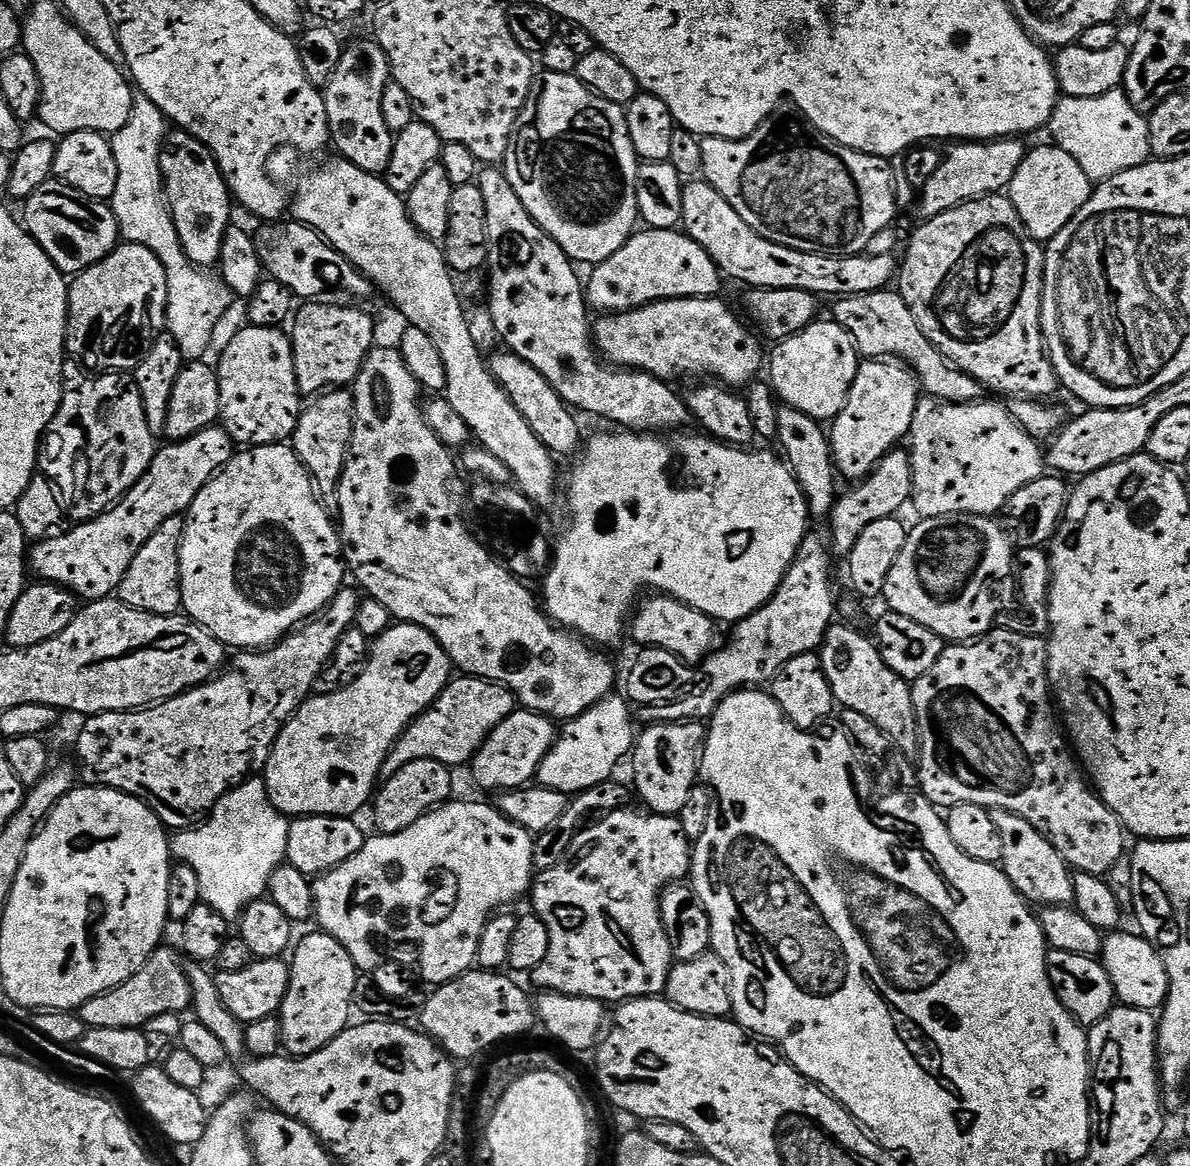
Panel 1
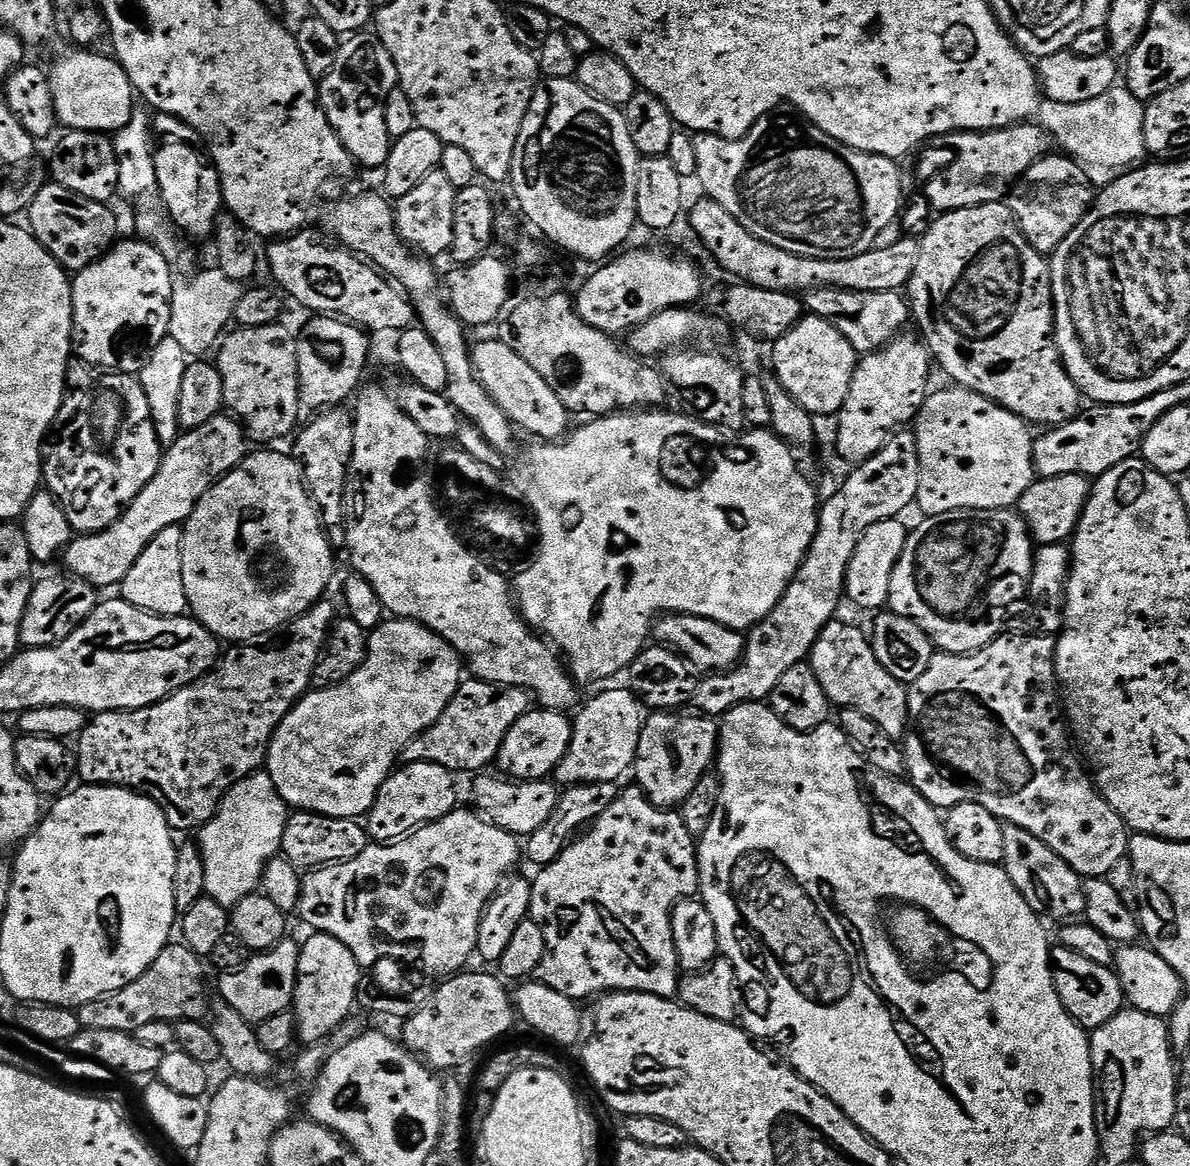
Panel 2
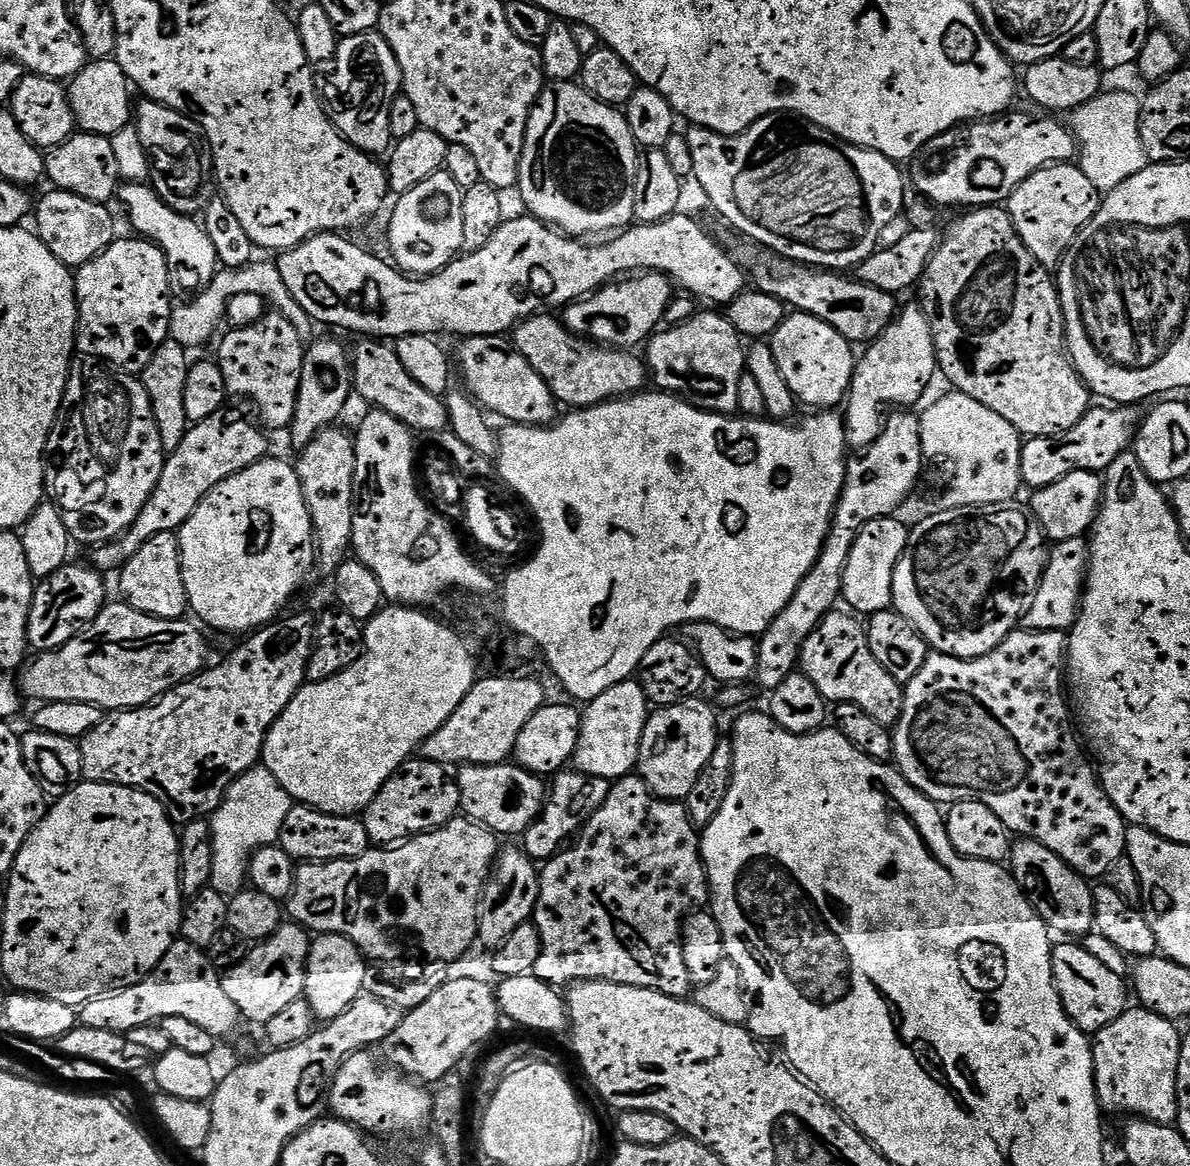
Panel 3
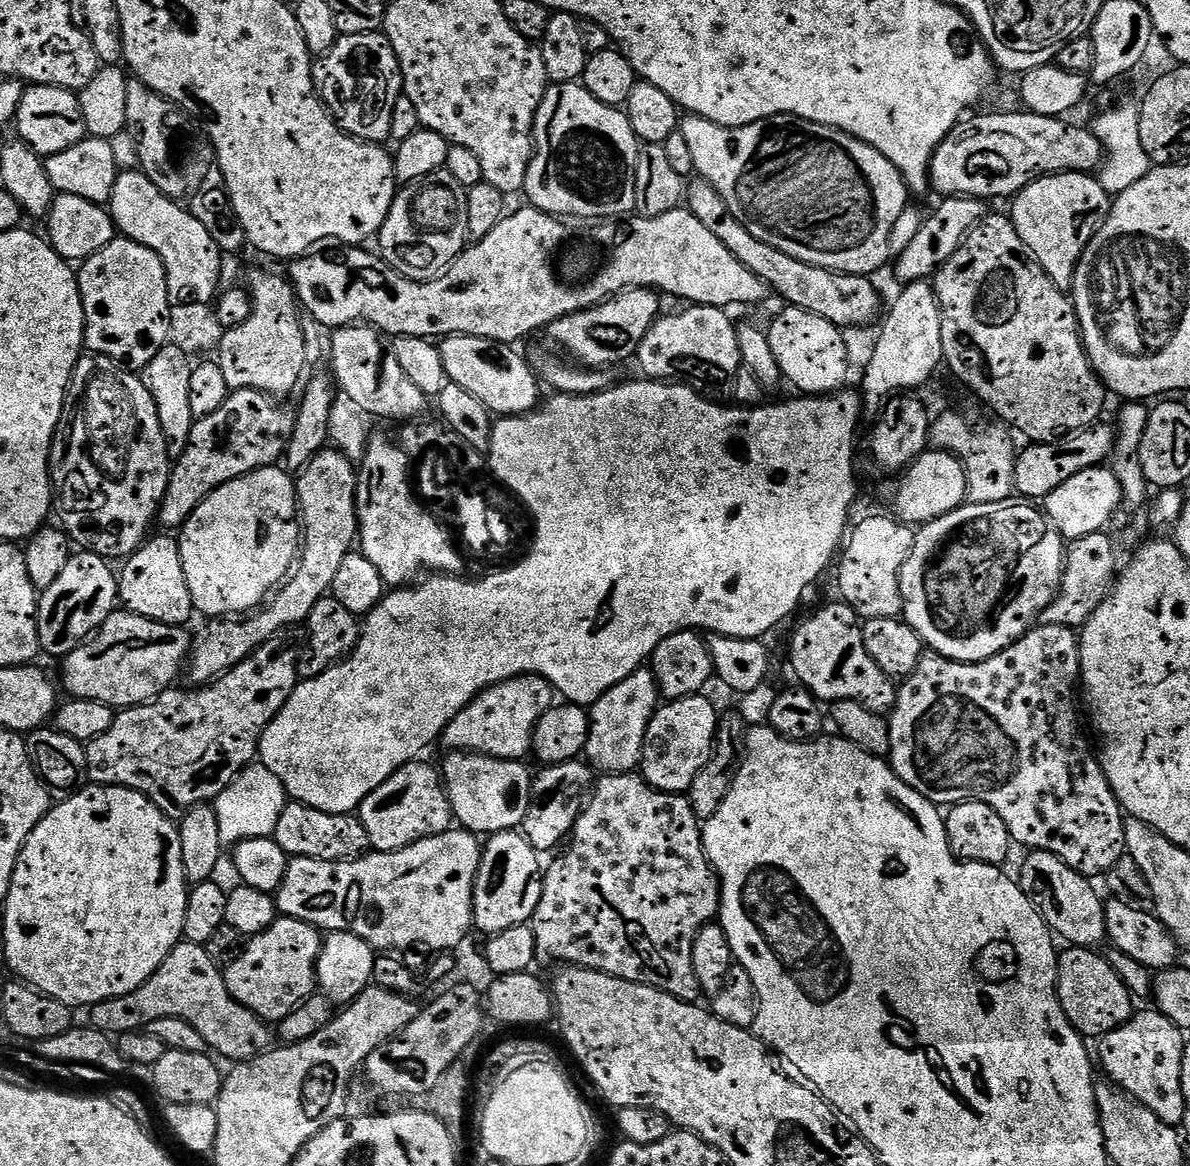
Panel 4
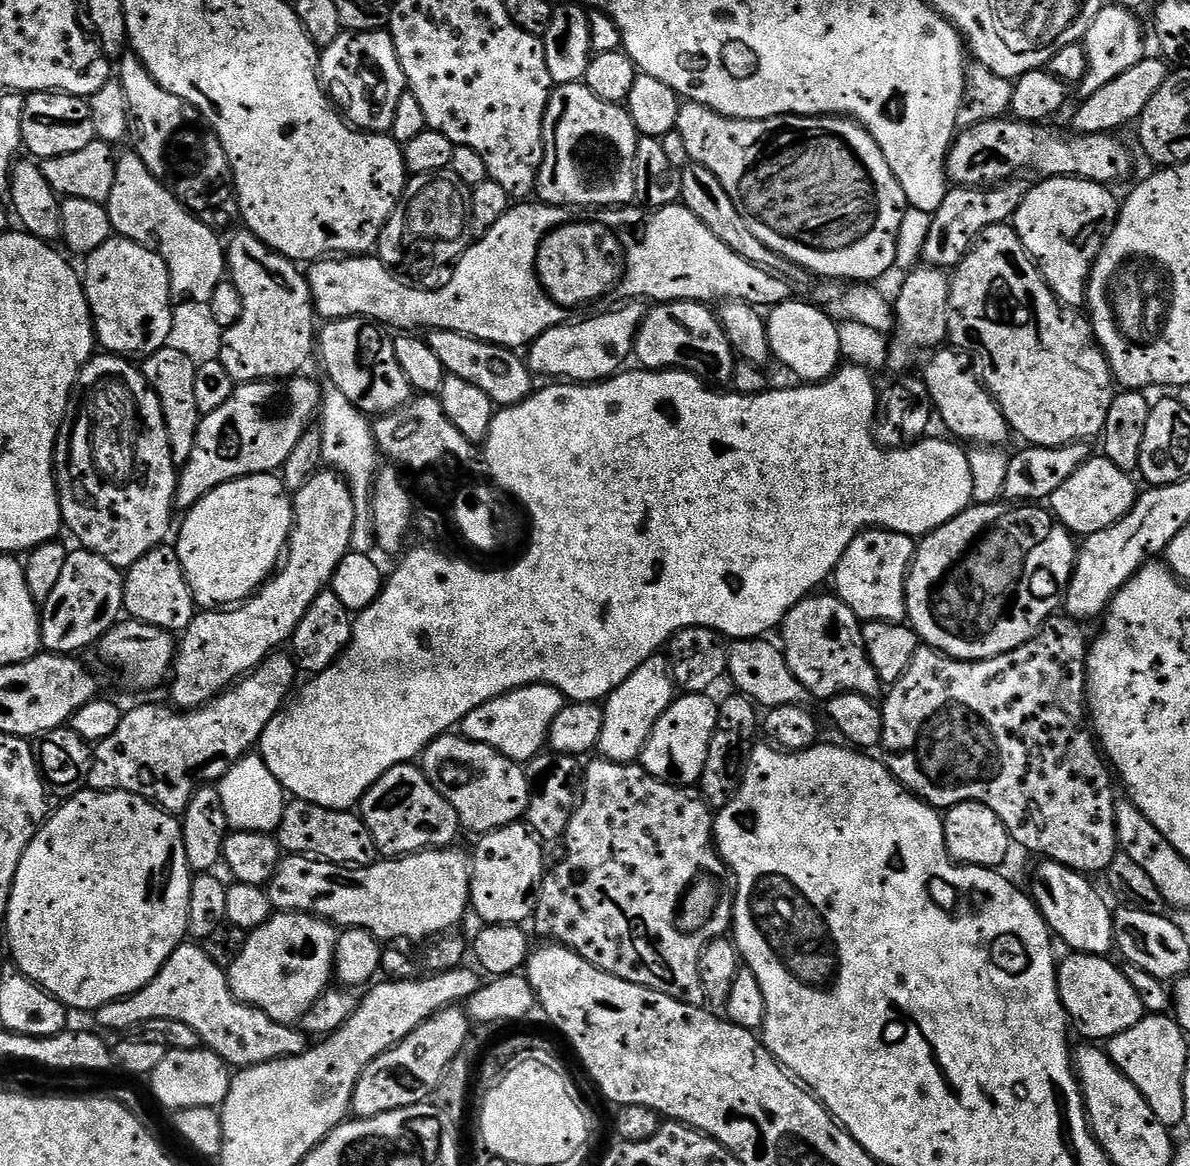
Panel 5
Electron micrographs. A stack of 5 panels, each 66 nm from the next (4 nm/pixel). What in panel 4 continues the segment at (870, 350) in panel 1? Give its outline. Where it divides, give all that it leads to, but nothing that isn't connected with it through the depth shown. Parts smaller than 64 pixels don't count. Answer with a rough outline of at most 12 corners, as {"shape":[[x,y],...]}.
{"shape":[[705,180],[686,207],[785,305],[841,330],[877,323],[880,292],[754,238]]}

